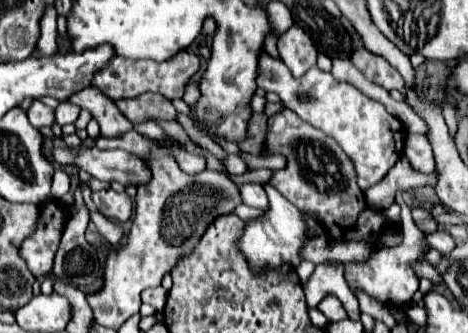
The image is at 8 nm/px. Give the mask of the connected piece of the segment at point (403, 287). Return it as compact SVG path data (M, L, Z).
M401 196L400 202L396 203L401 207L401 232L404 232L404 244L394 246L394 248L376 250L366 264L348 264L346 280L352 284L354 292L360 288L384 304L392 302L392 306L402 306L406 302L412 302L414 292L418 290L418 276L412 272L410 262L420 260L428 248L424 242L424 232L414 224L411 209L405 204L403 197Z

